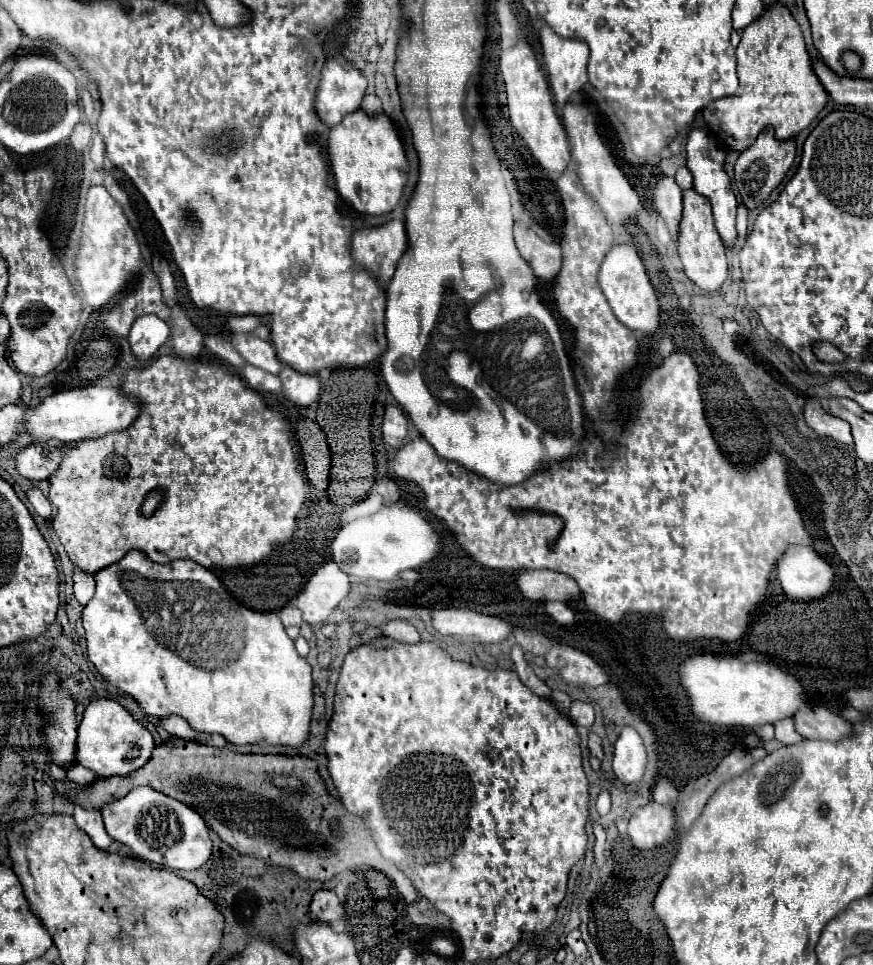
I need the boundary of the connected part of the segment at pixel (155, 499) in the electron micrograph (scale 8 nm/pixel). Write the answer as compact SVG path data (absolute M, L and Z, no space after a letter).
M160 489L152 490L152 492L146 496L146 500L144 500L144 503L142 504L142 514L144 514L144 516L154 514L154 510L160 506L160 502L162 502L162 492L160 492Z

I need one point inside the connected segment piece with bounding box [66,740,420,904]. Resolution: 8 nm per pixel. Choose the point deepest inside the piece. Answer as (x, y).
(282, 829)

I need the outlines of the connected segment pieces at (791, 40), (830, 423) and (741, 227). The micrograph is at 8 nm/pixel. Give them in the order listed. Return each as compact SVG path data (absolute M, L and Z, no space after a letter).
M770 6L760 20L750 24L742 32L736 56L736 72L740 82L738 90L732 96L720 98L702 110L708 130L720 140L724 148L744 152L756 142L758 134L766 126L774 128L776 140L790 140L808 128L826 106L828 94L810 68L810 56L802 38L802 30L786 6Z
M806 398L804 404L804 420L806 424L820 436L830 436L836 442L852 442L852 434L848 428L848 422L834 418L832 414L828 414L818 398Z
M740 203L737 209L736 228L738 236L745 238L748 229L748 209L743 203Z

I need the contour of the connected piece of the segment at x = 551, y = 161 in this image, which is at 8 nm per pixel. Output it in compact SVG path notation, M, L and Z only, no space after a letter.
M518 42L514 48L502 52L500 56L500 70L506 84L508 94L508 110L510 110L510 122L516 128L516 132L524 138L526 146L532 150L538 164L548 172L564 172L570 164L570 150L564 126L556 114L556 108L552 104L552 94L548 90L548 82L538 66L538 60L532 52L532 48L526 42Z

